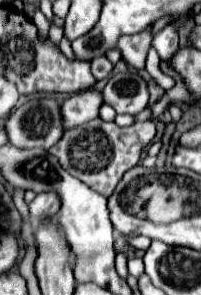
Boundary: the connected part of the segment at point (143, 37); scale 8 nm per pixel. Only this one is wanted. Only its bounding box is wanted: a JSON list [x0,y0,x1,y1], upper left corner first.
[119,26,153,68]

